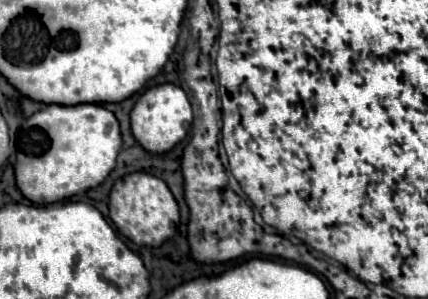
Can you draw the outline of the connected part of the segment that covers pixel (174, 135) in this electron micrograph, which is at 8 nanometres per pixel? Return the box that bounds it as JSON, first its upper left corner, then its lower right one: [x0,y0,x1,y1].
[131,83,193,153]

